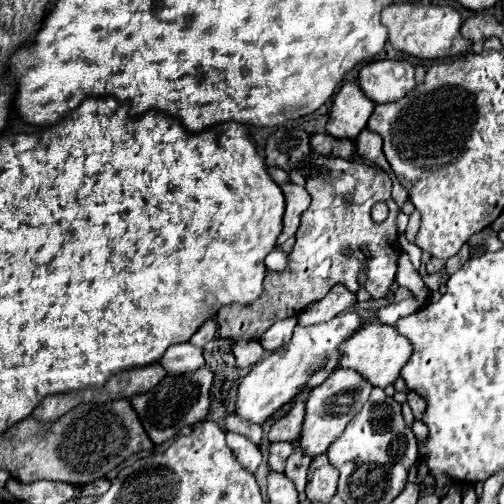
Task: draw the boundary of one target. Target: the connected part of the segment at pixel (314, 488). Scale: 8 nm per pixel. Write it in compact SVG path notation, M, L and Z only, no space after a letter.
M314 457L308 469L308 485L306 495L310 501L322 501L328 503L336 495L338 485L338 473L330 465L328 457Z

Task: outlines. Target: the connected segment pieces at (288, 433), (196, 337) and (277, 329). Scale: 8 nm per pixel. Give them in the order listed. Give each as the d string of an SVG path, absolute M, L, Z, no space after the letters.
M296 401L286 415L282 415L280 419L272 423L268 439L270 441L288 441L296 445L296 437L300 437L302 421L304 421L304 403Z
M210 319L210 321L206 321L194 335L192 335L192 339L190 339L190 343L192 345L196 345L196 347L204 347L208 341L212 341L216 337L216 323Z
M296 317L276 321L276 323L260 337L260 345L262 345L266 351L276 351L276 349L280 349L280 345L284 345L284 343L292 337L292 331L294 331L296 325L298 325Z

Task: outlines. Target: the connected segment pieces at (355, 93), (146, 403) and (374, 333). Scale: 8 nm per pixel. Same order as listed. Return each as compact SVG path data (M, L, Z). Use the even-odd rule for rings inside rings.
M344 83L334 97L326 131L336 139L356 139L372 111L374 103L362 93L358 83Z
M204 365L192 373L166 375L150 391L130 397L130 403L132 403L134 411L138 413L140 423L144 425L148 437L154 441L154 445L162 445L164 441L176 437L176 433L186 425L194 425L198 421L204 421L204 417L208 415L208 409L210 409L212 381L214 381L214 373Z
M366 323L352 337L348 337L340 345L340 361L338 367L342 369L354 369L360 373L370 385L374 387L388 387L398 377L400 369L410 357L410 343L396 333L394 327L382 325L382 323Z

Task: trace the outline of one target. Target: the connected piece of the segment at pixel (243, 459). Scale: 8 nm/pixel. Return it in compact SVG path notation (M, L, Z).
M228 433L226 435L226 443L232 449L232 453L236 455L236 459L250 471L254 473L262 461L262 453L258 449L258 445L254 445L250 439L246 439L244 435L238 433Z

